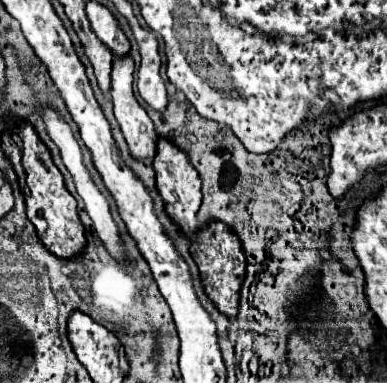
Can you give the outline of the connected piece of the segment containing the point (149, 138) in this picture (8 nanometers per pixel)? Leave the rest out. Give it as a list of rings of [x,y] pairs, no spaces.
[[[130,54],[126,56],[114,56],[114,62],[112,62],[112,82],[110,82],[110,98],[114,102],[114,114],[116,114],[116,120],[124,132],[124,138],[130,146],[130,152],[136,156],[136,158],[154,158],[156,154],[156,130],[154,130],[154,124],[148,116],[148,112],[138,104],[138,100],[134,98],[134,90],[132,90],[132,78],[134,78],[134,60]]]

